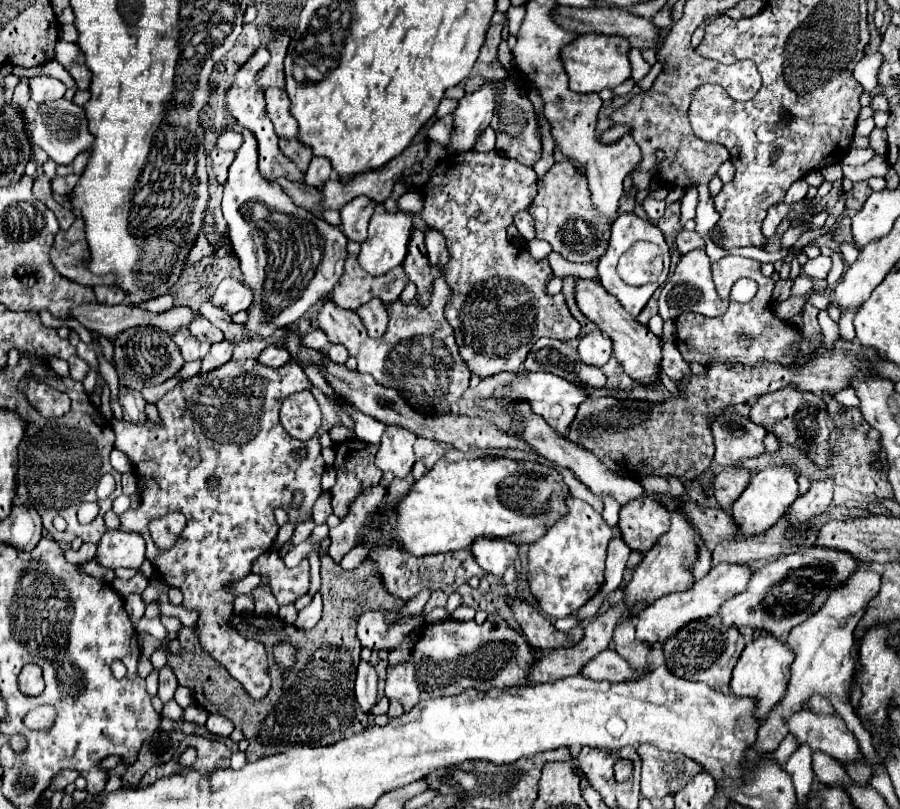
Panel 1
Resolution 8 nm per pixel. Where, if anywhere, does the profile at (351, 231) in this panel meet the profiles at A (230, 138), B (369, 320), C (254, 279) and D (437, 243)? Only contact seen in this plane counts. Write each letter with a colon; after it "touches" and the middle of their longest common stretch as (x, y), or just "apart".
A: apart
B: apart
C: touches (343, 234)
D: apart

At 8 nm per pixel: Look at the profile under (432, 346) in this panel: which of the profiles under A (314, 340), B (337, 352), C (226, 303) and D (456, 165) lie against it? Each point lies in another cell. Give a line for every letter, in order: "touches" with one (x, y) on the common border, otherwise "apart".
A: touches (324, 333)
B: touches (343, 347)
C: apart
D: touches (449, 323)

